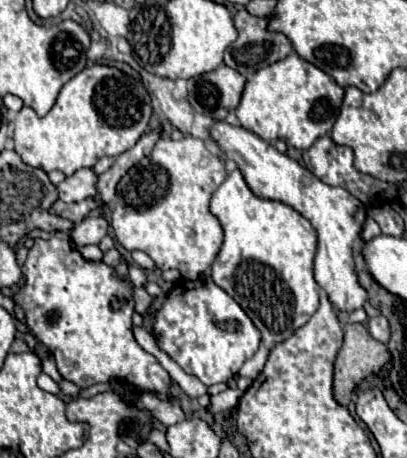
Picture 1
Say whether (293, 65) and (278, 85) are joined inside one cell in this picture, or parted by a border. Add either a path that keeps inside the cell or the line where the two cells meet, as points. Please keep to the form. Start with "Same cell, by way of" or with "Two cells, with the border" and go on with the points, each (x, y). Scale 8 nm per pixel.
Same cell, by way of (287, 65), (281, 74)

